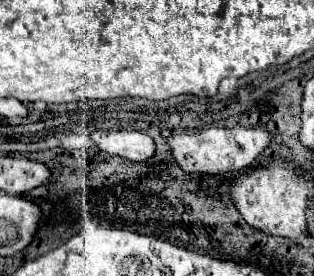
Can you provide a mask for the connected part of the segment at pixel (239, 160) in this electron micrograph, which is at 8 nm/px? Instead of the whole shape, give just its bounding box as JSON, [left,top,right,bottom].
[168,127,270,173]

